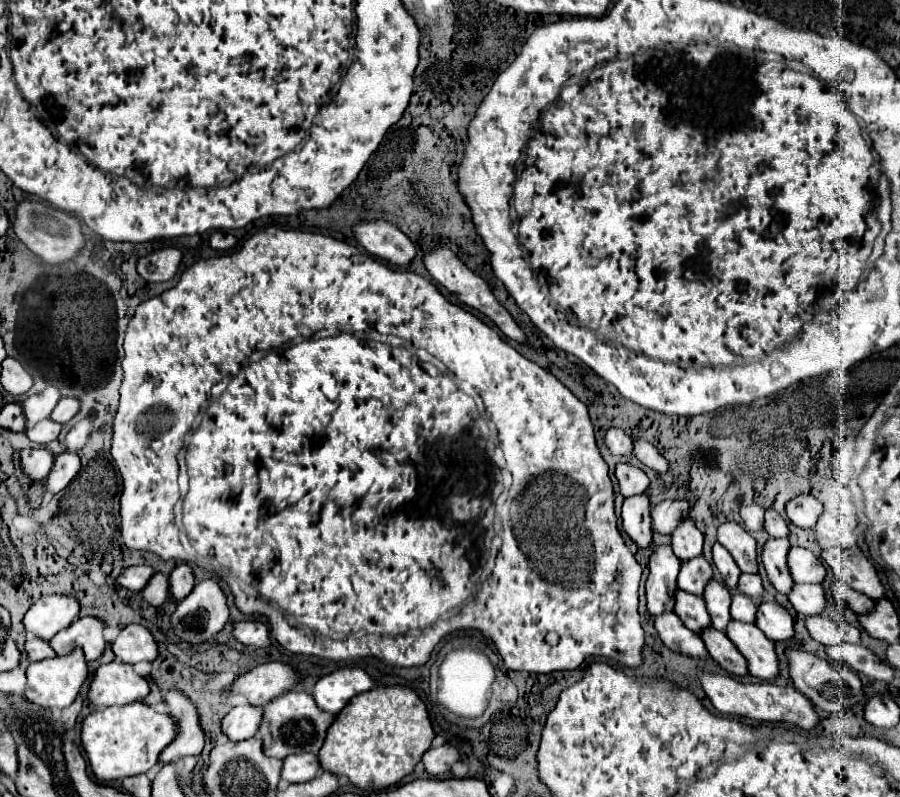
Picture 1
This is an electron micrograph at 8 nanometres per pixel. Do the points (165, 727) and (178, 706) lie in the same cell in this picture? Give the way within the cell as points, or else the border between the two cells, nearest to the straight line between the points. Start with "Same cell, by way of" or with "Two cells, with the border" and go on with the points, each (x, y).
Two cells, with the border (161, 755), (163, 750), (171, 742), (175, 741), (176, 731), (179, 731), (179, 725), (175, 719), (172, 719), (171, 713), (168, 713), (168, 711)

